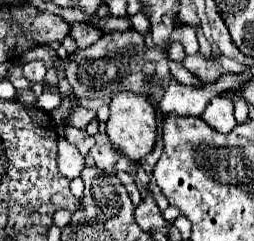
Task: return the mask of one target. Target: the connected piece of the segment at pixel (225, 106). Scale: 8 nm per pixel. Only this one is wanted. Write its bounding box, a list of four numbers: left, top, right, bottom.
[201,97,237,133]

